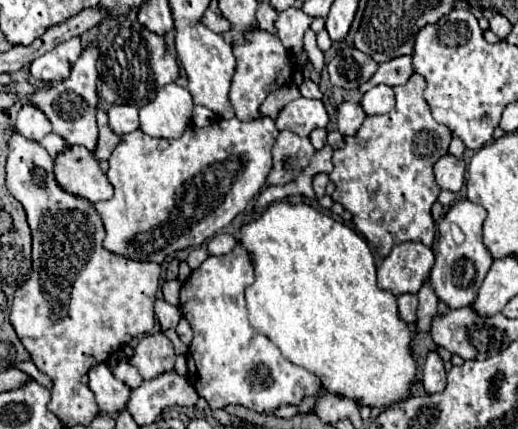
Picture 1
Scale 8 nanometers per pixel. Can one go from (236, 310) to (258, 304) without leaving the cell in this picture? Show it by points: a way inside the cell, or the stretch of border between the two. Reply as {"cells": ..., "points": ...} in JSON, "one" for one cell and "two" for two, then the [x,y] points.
{"cells":"two","points":[[246,251],[255,262],[254,283],[249,285],[245,291],[250,324],[258,332],[268,336],[278,346],[282,354]]}

